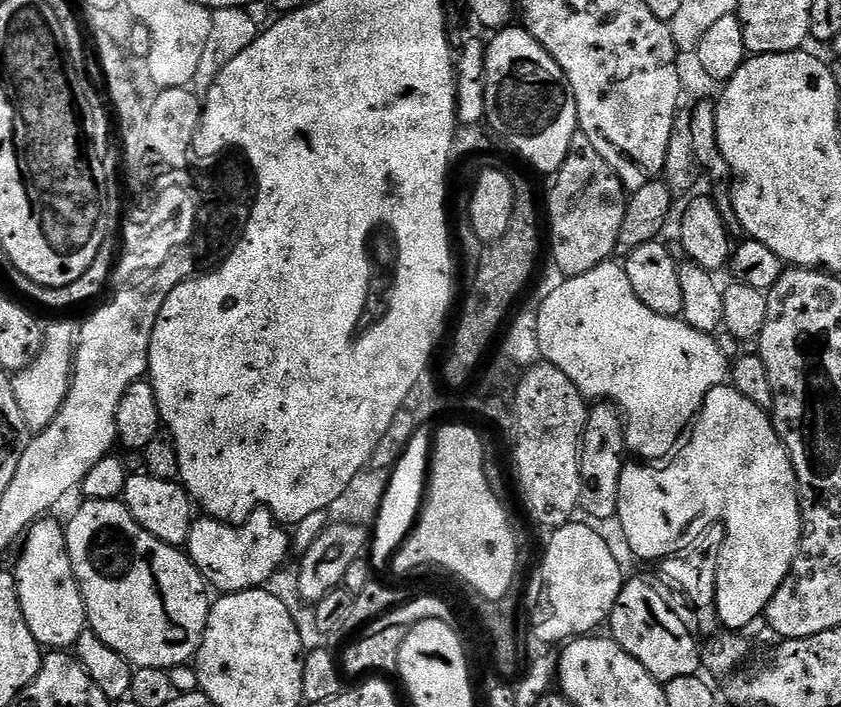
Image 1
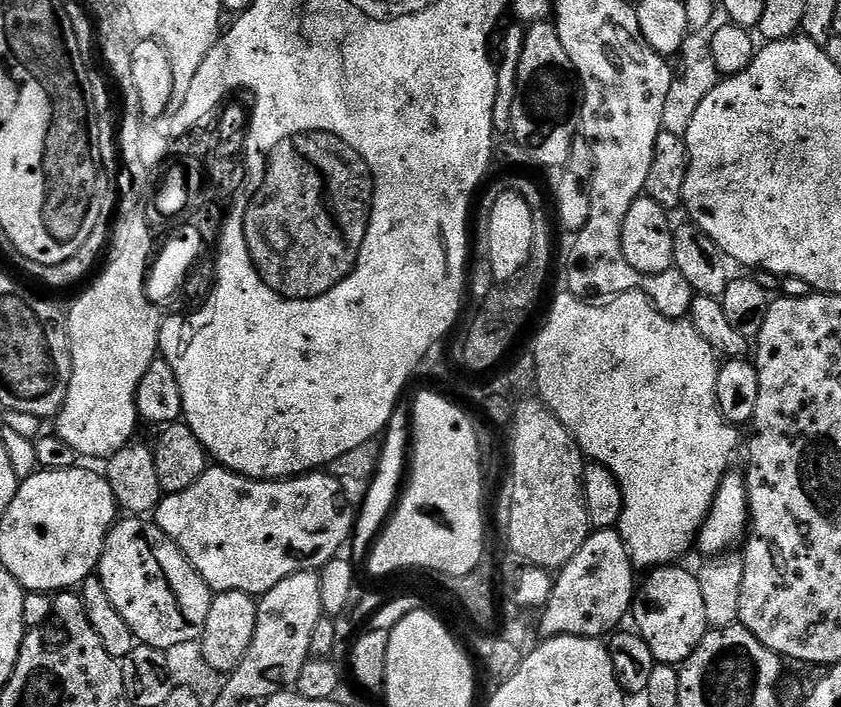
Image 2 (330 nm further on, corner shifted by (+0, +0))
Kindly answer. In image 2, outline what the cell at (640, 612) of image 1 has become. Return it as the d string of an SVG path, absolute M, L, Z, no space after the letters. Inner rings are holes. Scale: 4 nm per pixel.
M684 566L655 568L639 585L632 601L630 616L636 619L635 631L650 646L658 664L679 666L687 662L690 654L698 650L698 642L710 631L706 616L705 599L702 598L700 577L695 571L687 572Z

